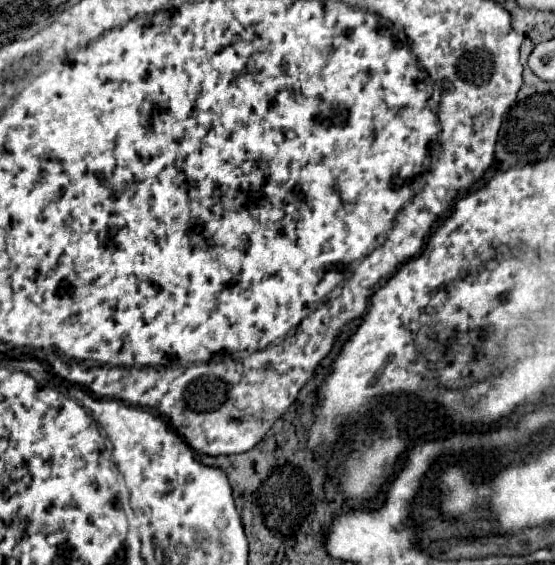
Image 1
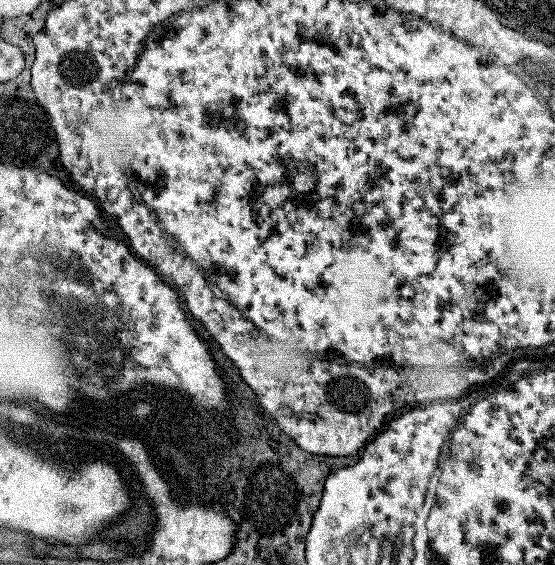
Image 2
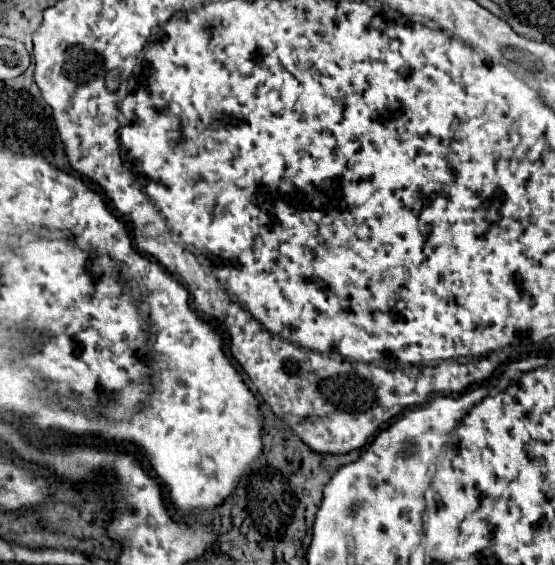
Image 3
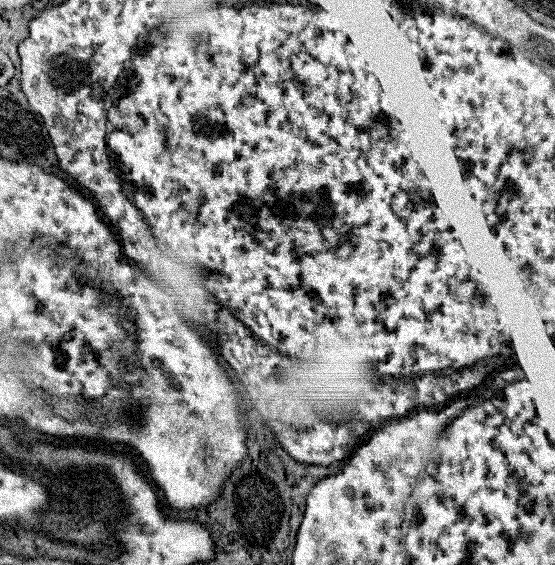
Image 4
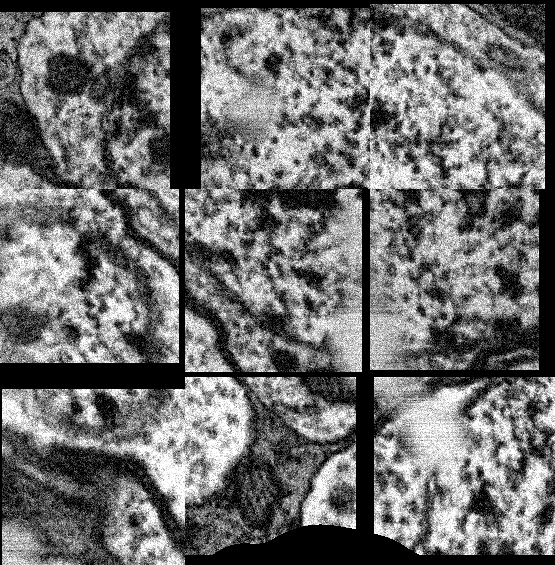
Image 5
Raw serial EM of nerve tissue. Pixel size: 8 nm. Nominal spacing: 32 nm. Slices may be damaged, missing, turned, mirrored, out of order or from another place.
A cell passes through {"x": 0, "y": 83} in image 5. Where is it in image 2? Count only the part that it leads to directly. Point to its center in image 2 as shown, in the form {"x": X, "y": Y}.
{"x": 4, "y": 62}

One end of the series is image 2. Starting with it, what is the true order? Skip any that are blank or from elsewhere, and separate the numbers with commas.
2, 1, 4, 3, 5

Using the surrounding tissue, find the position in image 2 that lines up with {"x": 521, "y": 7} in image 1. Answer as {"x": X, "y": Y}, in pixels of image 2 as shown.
{"x": 33, "y": 7}

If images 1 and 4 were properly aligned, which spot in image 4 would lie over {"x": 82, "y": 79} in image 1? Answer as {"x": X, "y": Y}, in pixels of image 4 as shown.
{"x": 491, "y": 67}

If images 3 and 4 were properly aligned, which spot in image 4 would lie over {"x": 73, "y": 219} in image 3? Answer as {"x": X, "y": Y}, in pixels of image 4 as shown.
{"x": 68, "y": 222}

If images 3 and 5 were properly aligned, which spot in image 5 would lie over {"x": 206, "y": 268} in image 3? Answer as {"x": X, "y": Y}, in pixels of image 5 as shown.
{"x": 198, "y": 263}

